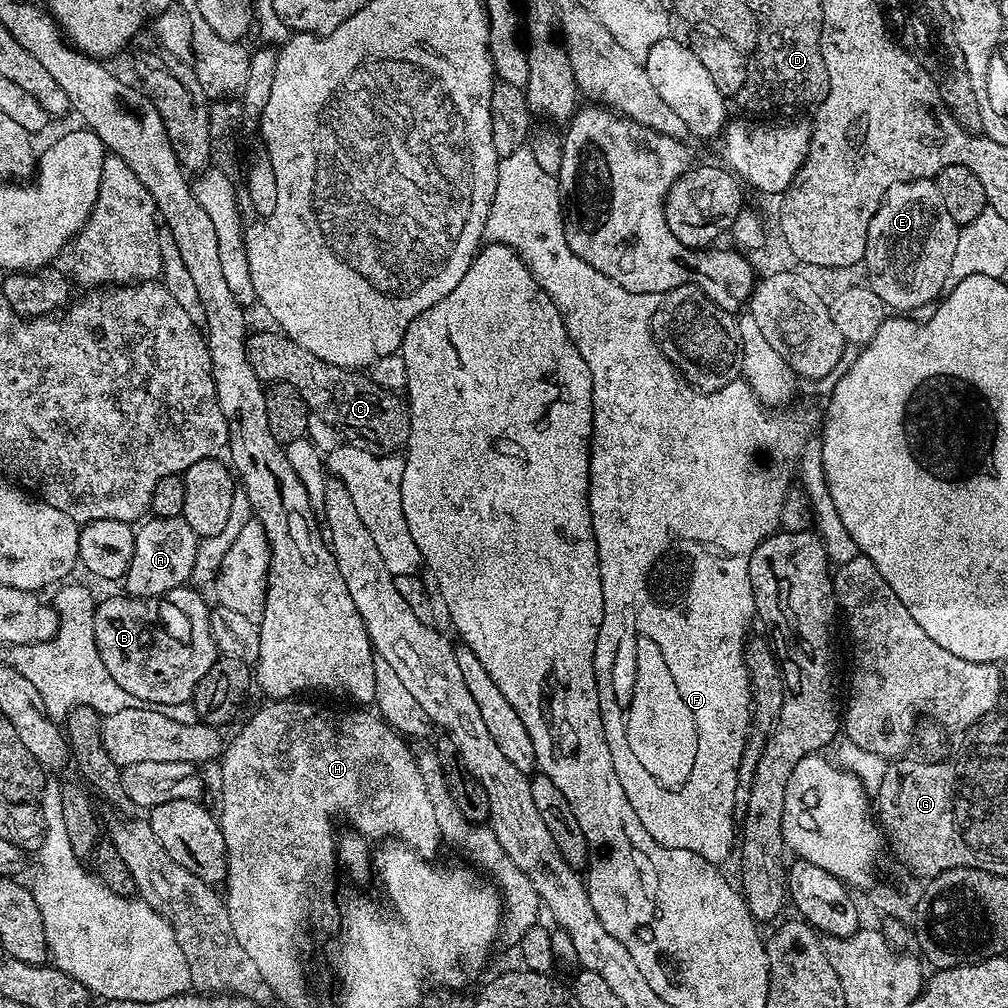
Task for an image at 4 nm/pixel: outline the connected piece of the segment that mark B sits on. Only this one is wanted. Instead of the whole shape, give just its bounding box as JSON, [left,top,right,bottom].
[94,586,218,706]

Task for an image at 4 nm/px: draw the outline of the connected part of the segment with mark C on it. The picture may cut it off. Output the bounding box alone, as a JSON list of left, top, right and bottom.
[248,330,408,456]

